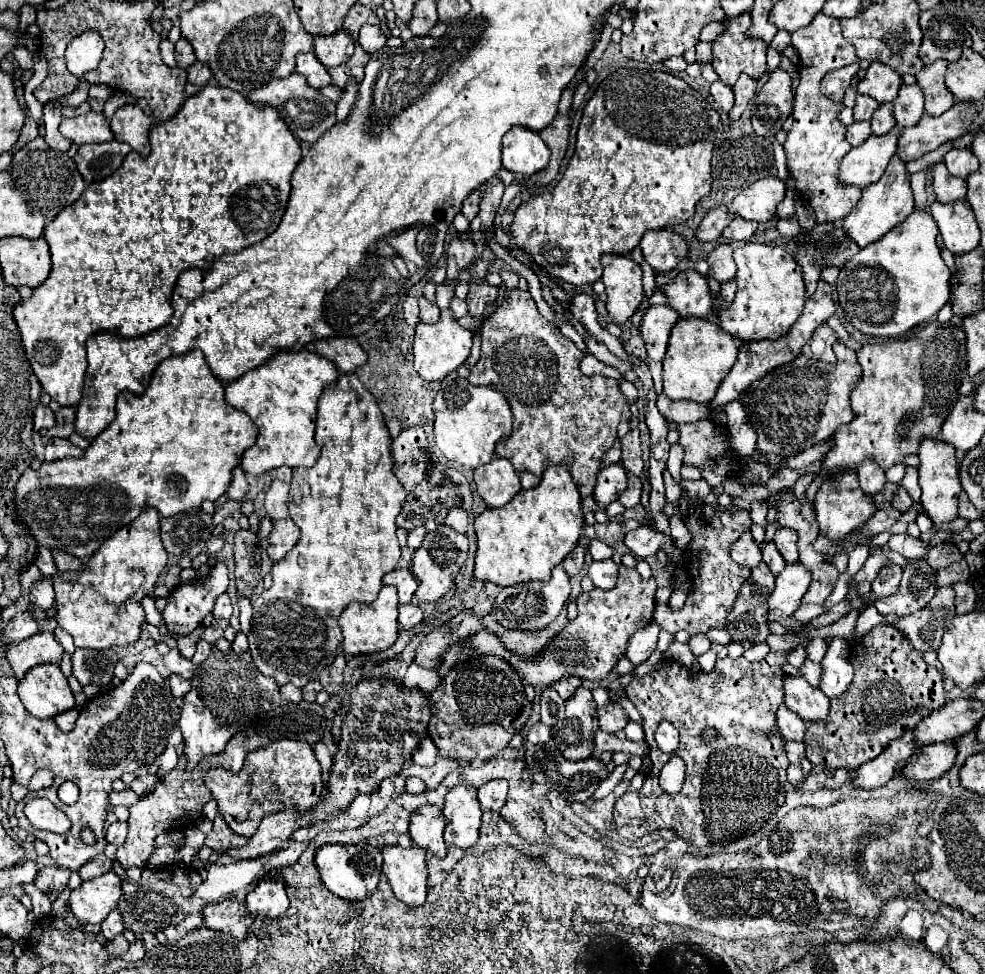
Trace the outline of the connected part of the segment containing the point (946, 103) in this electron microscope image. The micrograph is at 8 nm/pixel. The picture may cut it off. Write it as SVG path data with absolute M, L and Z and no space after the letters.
M938 60L930 66L924 66L916 74L916 80L922 86L924 96L926 96L926 112L930 116L940 116L950 108L950 104L954 104L954 96L944 84L946 68L948 68L948 62Z

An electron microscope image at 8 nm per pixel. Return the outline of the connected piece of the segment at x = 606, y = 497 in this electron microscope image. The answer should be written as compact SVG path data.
M616 462L606 466L604 470L598 472L598 482L594 488L594 498L600 506L600 510L604 510L604 506L608 506L612 500L616 500L628 486L628 470L624 464Z

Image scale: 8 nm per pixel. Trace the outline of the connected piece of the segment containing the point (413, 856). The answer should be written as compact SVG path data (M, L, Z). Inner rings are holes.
M386 846L382 848L384 858L384 876L388 878L394 894L408 906L420 906L426 900L426 850L422 848L402 848Z

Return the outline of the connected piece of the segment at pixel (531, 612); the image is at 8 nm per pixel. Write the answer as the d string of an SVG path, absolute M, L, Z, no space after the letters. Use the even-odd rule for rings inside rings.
M556 566L552 570L552 578L548 582L522 582L516 586L506 586L500 590L494 602L494 612L496 618L502 626L506 628L516 628L516 630L542 630L546 628L560 612L564 602L570 596L570 582L562 566Z

